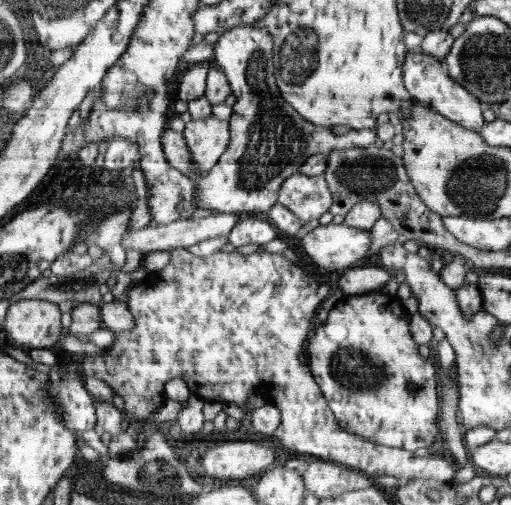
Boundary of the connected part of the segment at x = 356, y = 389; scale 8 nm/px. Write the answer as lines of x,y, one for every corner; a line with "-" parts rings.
384,291
372,292
360,296
345,296
339,299
334,307
328,312
328,318
323,322
310,339
308,339
308,355
311,357
311,368
323,396
327,398
327,404
337,421
348,433
356,433
376,445
383,445
392,448
408,449
415,452
416,449
430,447
436,441
438,435
438,413
440,413
440,403
438,403
438,381
436,381
436,369
434,362
427,357
423,358
418,352
419,346
412,340
412,335
408,331
408,315
398,301
397,295
391,295

